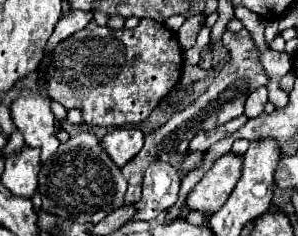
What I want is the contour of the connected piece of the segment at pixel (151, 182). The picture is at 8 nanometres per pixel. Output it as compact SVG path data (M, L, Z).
M153 162L143 174L141 200L135 202L131 220L153 220L177 202L181 174L167 162Z

